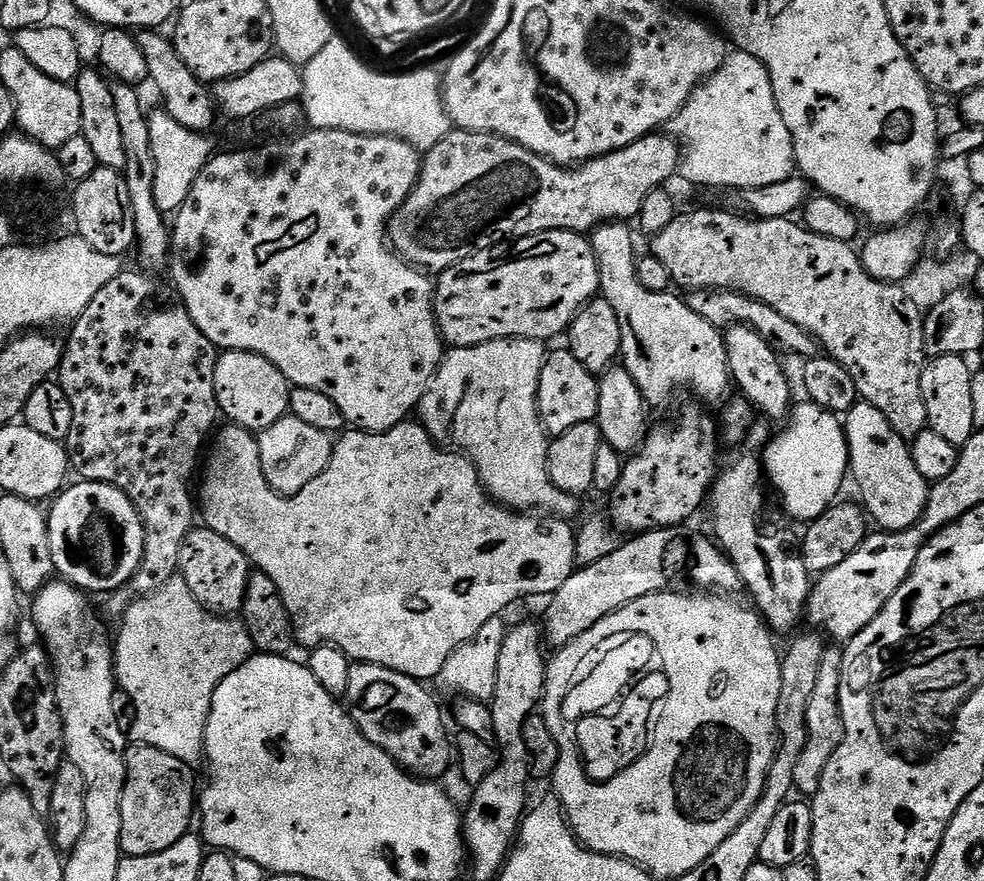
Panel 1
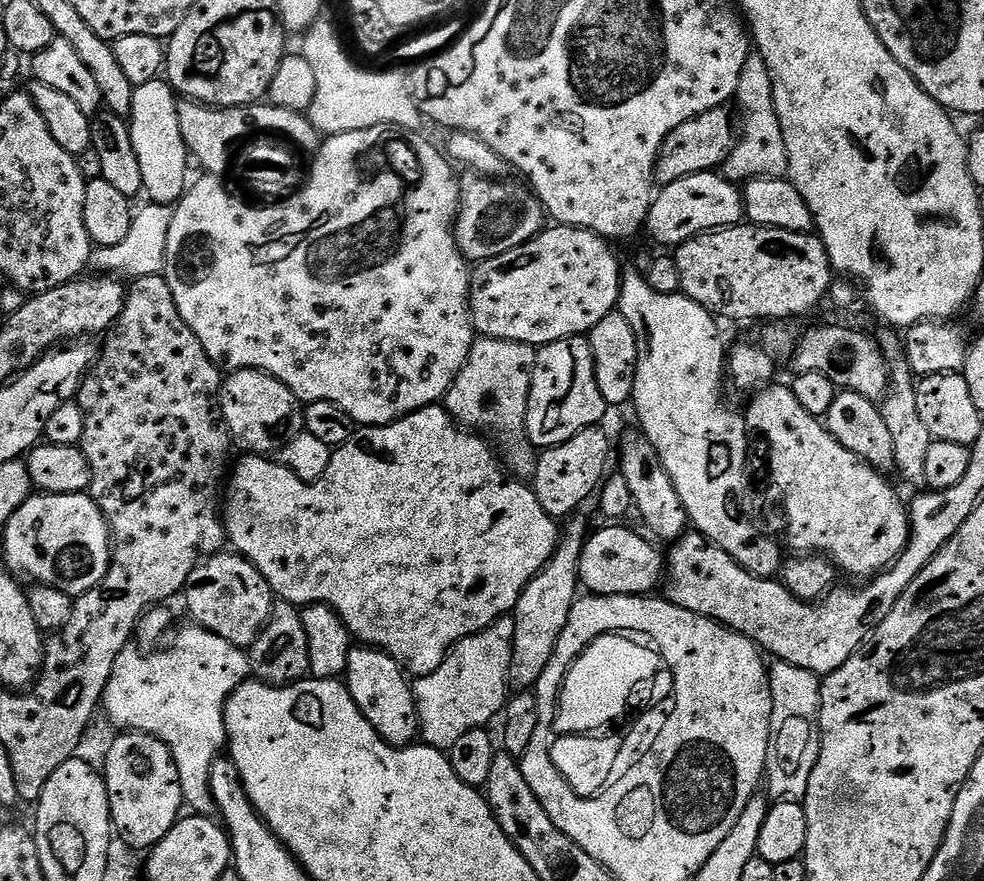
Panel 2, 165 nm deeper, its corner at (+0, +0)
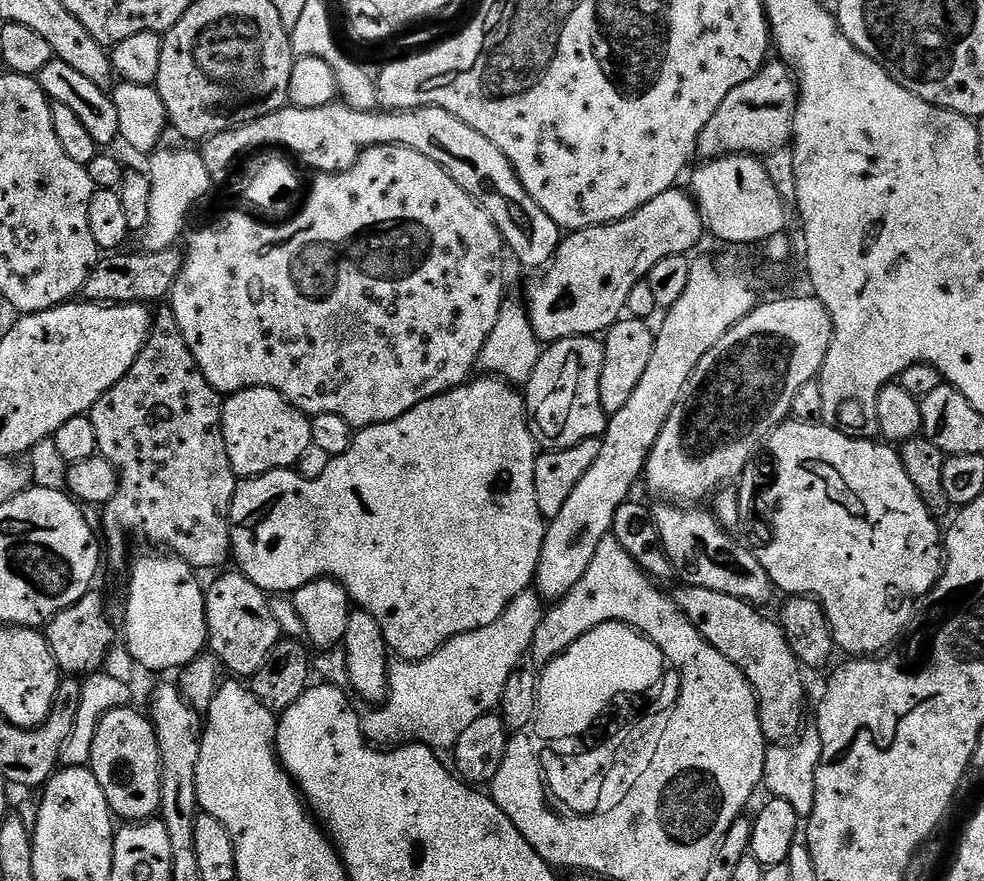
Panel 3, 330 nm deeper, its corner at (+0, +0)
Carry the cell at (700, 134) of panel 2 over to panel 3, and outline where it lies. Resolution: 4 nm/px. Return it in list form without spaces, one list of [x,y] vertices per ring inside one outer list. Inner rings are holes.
[[[765,63],[760,73],[750,78],[750,82],[742,82],[742,86],[734,86],[734,90],[726,94],[726,102],[718,106],[714,118],[706,122],[706,130],[702,130],[698,138],[696,156],[701,161],[741,154],[760,158],[789,147],[798,99],[798,81],[787,64],[772,63]]]

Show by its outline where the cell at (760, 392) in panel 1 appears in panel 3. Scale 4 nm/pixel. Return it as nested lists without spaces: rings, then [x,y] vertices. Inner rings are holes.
[[[789,419],[774,429],[770,442],[776,448],[776,456],[780,456],[780,516],[776,516],[776,544],[764,552],[760,559],[766,574],[772,579],[773,589],[784,591],[785,597],[811,596],[824,607],[826,618],[832,627],[832,638],[837,649],[840,648],[852,658],[876,658],[887,653],[900,635],[905,635],[904,627],[912,620],[916,612],[916,604],[923,601],[928,591],[940,580],[940,573],[944,571],[946,553],[942,543],[942,528],[936,525],[937,517],[931,508],[922,502],[922,494],[914,490],[914,482],[910,482],[910,474],[906,474],[906,466],[902,466],[899,451],[891,443],[879,442],[869,438],[855,440],[839,432],[837,428],[829,428],[824,424],[803,424]]]

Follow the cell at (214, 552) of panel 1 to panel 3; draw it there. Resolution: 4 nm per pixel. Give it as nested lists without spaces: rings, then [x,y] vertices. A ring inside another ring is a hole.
[[[239,570],[225,571],[205,591],[209,651],[238,678],[251,678],[262,668],[283,632],[273,616],[267,593],[250,582]]]

